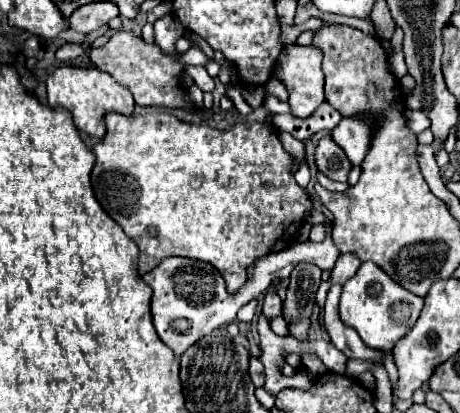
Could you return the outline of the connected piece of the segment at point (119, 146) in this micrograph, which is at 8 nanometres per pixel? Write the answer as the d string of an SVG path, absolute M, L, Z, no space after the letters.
M107 114L105 116L105 128L107 128L107 134L103 136L103 140L99 144L95 144L93 152L97 156L97 162L93 166L93 172L91 172L91 184L93 184L93 192L95 192L95 198L97 202L103 206L103 210L125 230L125 234L129 238L135 240L135 244L139 246L139 274L147 274L151 272L163 258L169 258L169 256L185 256L185 258L197 258L197 260L203 260L203 262L209 262L213 264L221 276L225 278L227 282L227 290L229 292L235 292L245 280L247 280L247 268L257 260L257 258L263 258L267 254L273 254L273 252L279 252L283 248L275 248L275 244L287 234L287 248L291 244L297 242L297 232L299 232L299 226L303 224L303 218L305 214L311 210L311 200L307 196L307 192L303 188L297 186L295 178L291 176L291 162L293 158L287 154L287 150L281 146L281 140L279 140L279 130L269 124L269 122L241 122L237 124L235 128L231 128L231 132L219 132L215 128L209 128L209 126L203 126L203 124L185 124L185 122L179 122L175 116L169 116L169 114L157 114L155 118L145 118L145 116L133 116L133 118L127 118L123 114Z

